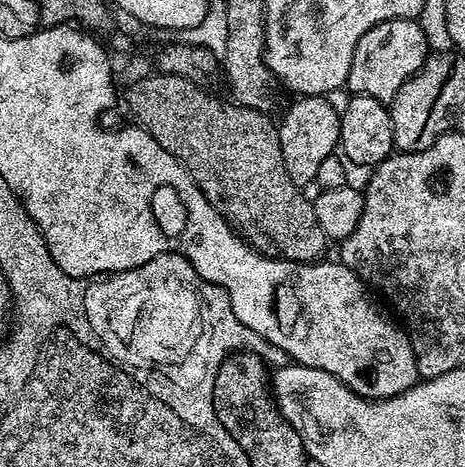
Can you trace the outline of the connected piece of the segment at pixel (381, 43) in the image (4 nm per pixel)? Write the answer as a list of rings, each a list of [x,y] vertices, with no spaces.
[[[413,18],[388,20],[382,24],[376,24],[371,30],[367,30],[367,34],[363,34],[363,38],[359,38],[359,42],[355,46],[355,54],[351,58],[351,70],[347,81],[350,93],[370,96],[386,102],[392,101],[393,95],[403,86],[403,82],[407,82],[424,66],[425,58],[431,52],[429,40],[417,23],[418,21]]]

